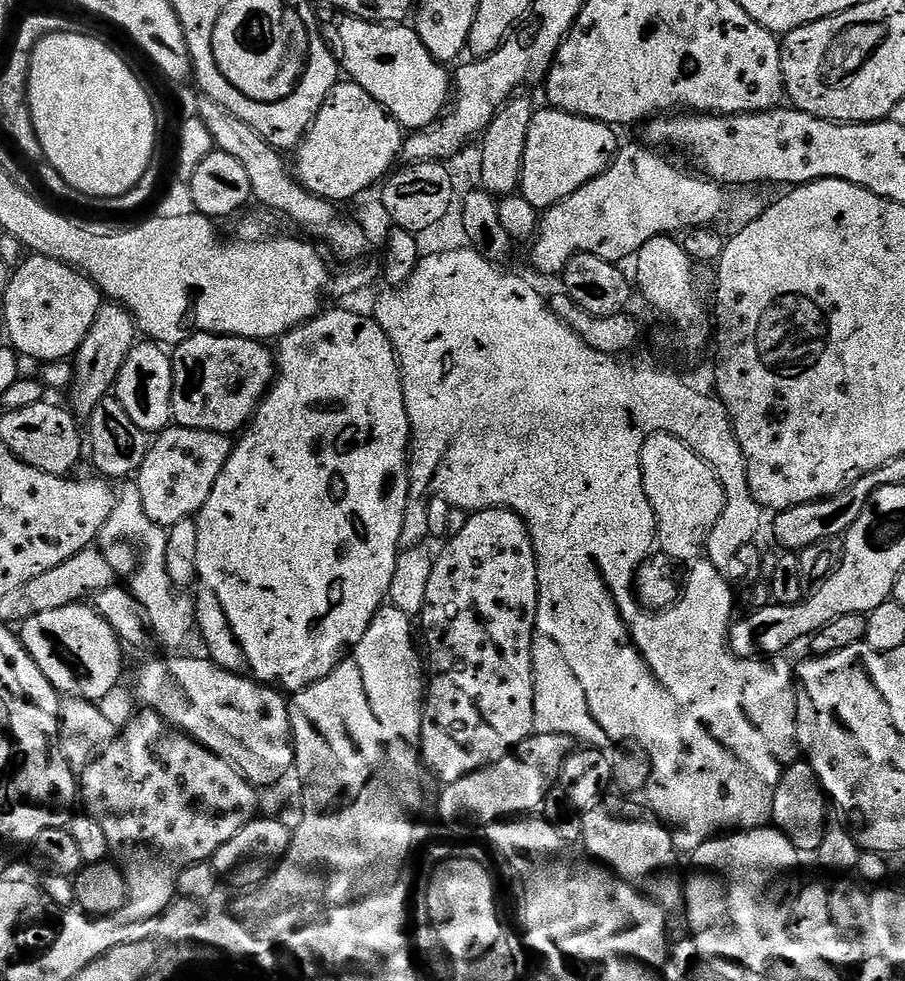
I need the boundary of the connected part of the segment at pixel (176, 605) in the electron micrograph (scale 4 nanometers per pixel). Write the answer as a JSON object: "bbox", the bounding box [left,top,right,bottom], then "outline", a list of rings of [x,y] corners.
{"bbox":[103,482,197,650],"outline":[[[135,482],[121,484],[124,485],[119,485],[116,505],[106,522],[103,535],[108,536],[107,539],[112,542],[133,540],[142,549],[138,556],[139,563],[136,565],[136,571],[130,577],[134,598],[138,598],[138,602],[146,606],[148,622],[155,639],[157,636],[166,647],[172,648],[168,650],[183,649],[180,647],[197,631],[196,601],[187,591],[177,588],[166,570],[167,531],[150,518],[146,518],[146,510],[142,506],[142,494]]]}

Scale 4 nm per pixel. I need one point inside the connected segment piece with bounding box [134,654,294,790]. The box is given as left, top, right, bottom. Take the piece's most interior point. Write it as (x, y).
(245, 722)

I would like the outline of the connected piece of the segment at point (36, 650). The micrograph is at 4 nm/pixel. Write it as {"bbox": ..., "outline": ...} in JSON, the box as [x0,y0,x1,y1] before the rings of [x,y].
{"bbox":[18,603,125,700],"outline":[[[91,603],[58,606],[58,610],[34,614],[19,625],[18,635],[38,670],[46,674],[50,686],[54,686],[61,697],[101,700],[110,690],[121,687],[125,645],[121,644],[118,634],[114,634],[110,622],[106,622]]]}

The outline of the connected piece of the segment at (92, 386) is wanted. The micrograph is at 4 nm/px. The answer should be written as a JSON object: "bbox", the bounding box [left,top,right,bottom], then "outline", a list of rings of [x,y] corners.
{"bbox":[70,303,138,417],"outline":[[[101,303],[94,326],[90,326],[82,346],[74,357],[74,375],[70,385],[70,393],[72,392],[70,408],[77,417],[91,416],[94,406],[98,406],[98,402],[102,402],[102,398],[109,395],[130,350],[136,347],[137,343],[138,329],[132,314],[118,303]]]}

